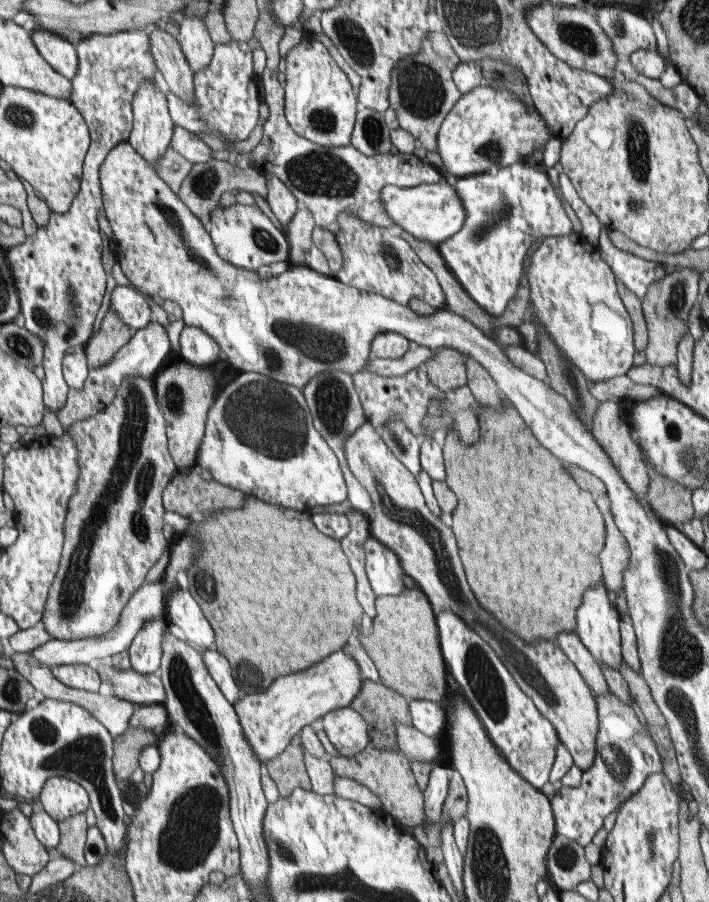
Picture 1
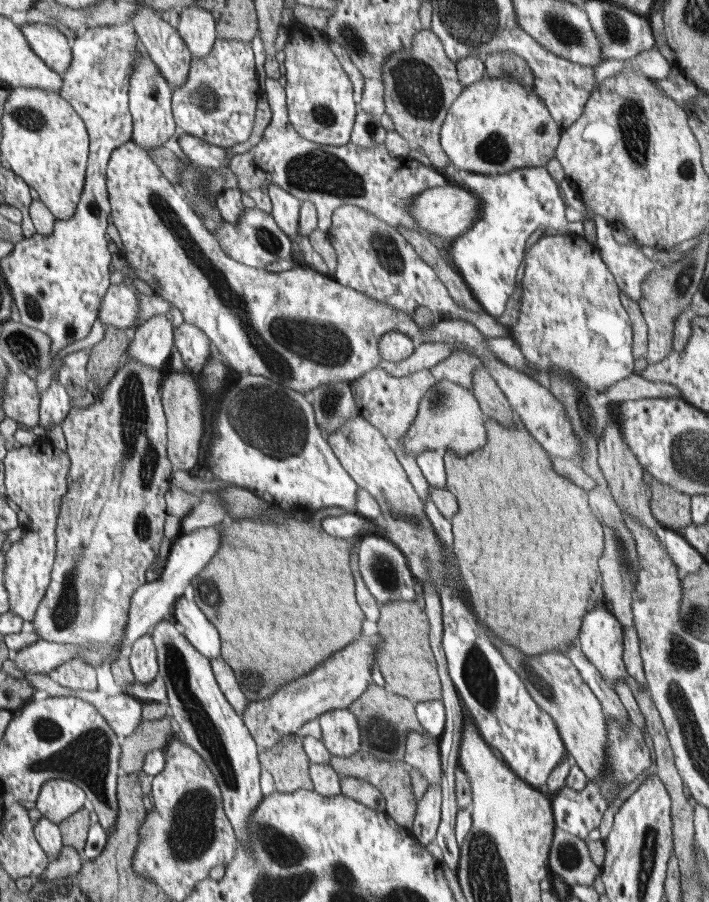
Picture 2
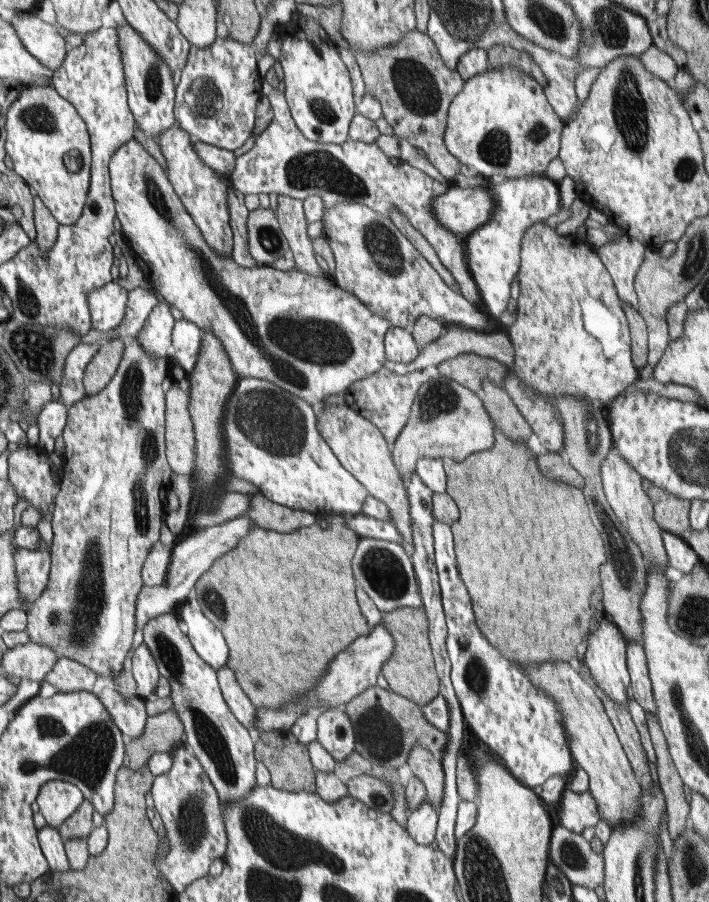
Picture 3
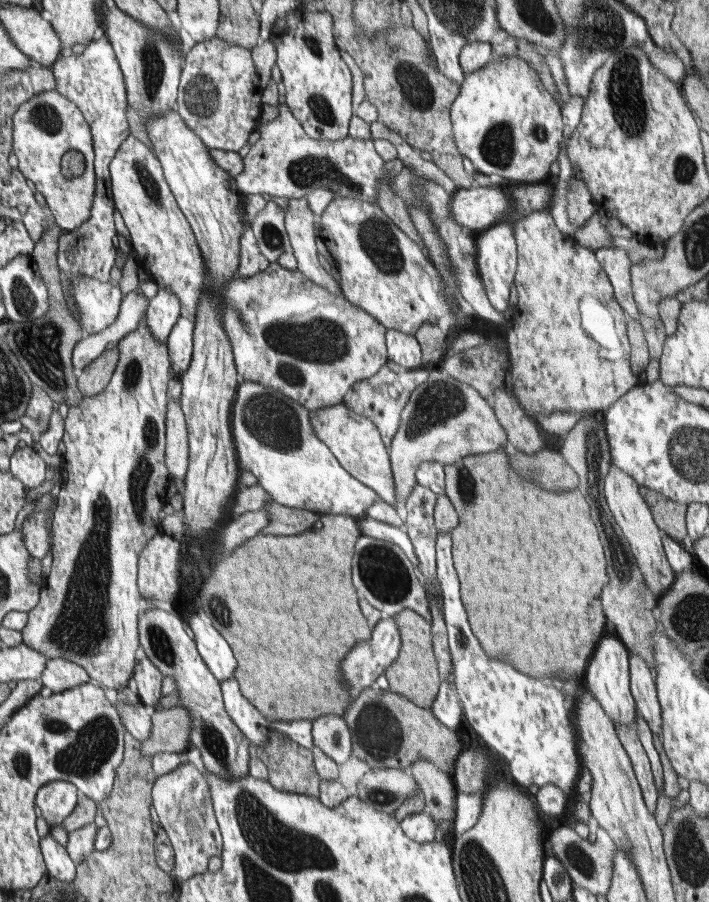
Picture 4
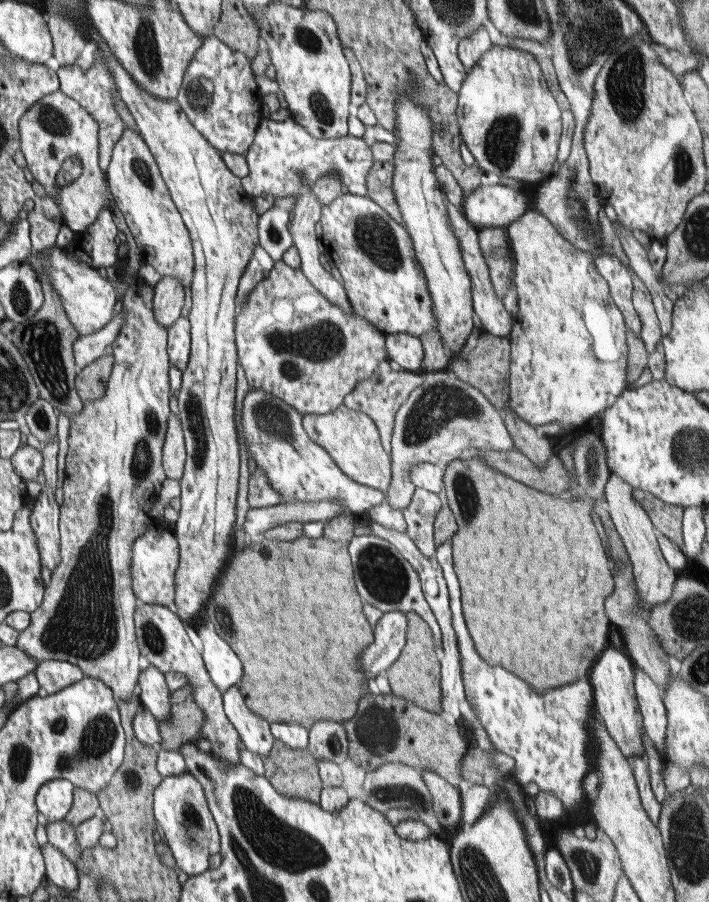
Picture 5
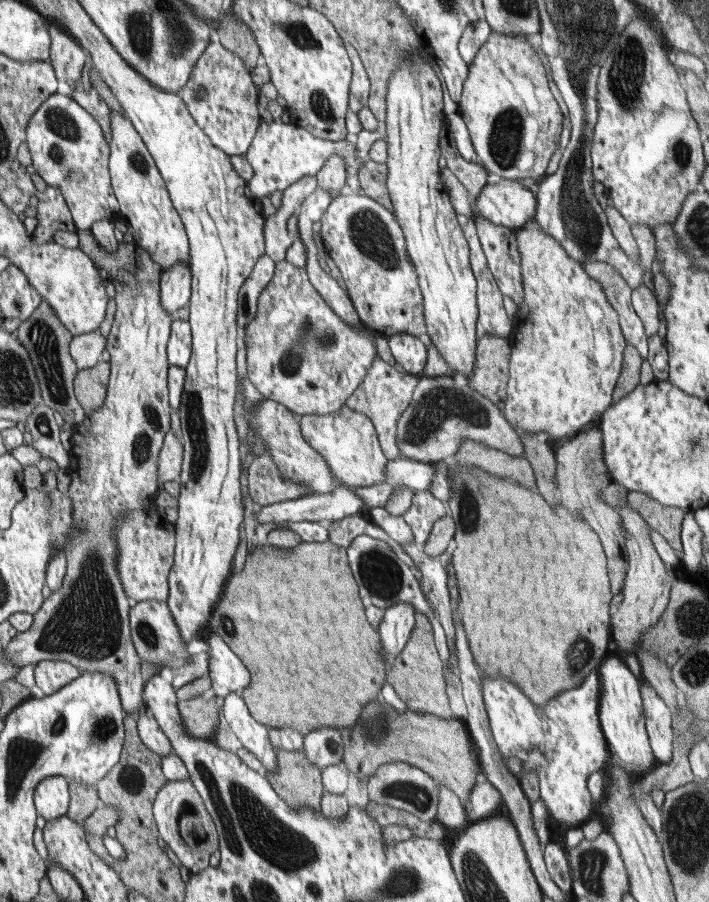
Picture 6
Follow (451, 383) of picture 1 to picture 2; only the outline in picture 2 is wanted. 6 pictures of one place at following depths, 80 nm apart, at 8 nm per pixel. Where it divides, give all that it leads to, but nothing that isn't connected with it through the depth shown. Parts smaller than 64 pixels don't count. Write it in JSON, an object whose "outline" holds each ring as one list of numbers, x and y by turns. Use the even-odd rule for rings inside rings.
{"outline":[[458,351,438,362,430,371,437,382,446,380,471,390,472,373,476,367,484,367,484,363,466,351]]}

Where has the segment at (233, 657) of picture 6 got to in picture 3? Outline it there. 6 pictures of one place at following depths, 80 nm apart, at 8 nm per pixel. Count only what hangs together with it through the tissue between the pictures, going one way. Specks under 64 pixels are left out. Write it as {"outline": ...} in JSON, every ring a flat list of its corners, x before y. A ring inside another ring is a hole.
{"outline":[[186,600,182,607,182,610,178,612,178,617,182,619,182,622,186,624,186,634,190,636,191,642,194,644,195,650,204,658,204,660,210,663,219,672,219,668,224,665,227,666,227,660,229,657,229,648,226,644,223,634,218,630,217,626,214,626,201,609,192,601]]}

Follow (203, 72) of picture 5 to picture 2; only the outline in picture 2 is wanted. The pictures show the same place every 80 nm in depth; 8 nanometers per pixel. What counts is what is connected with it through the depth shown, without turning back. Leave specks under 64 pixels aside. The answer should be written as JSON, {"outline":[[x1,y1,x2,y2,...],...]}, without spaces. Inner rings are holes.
{"outline":[[218,37,206,58,192,56,187,81,172,91,171,107,178,131,222,148,248,140,258,102,258,77,251,43]]}

